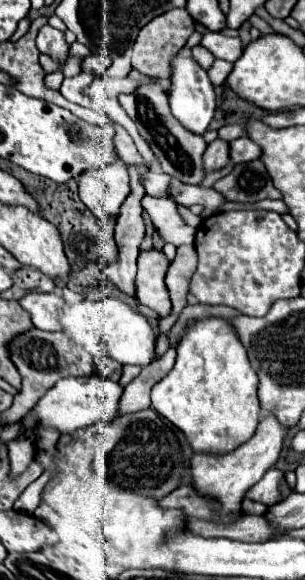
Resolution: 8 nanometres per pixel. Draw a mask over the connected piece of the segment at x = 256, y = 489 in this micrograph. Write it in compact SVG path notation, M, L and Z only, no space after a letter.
M272 467L270 471L266 471L266 479L260 479L254 487L248 489L246 497L252 499L252 501L258 501L258 503L264 503L264 505L274 505L280 501L280 491L278 491L278 483L280 479L284 477L282 471Z

